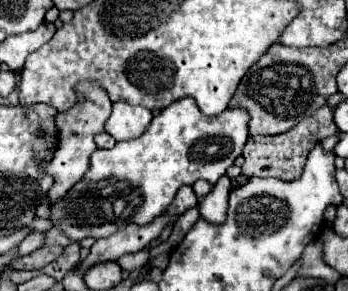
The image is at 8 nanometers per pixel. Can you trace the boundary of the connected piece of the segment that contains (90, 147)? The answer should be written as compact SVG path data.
M78 84L76 88L80 92L80 102L70 108L68 112L60 112L56 116L56 126L60 130L60 146L52 158L52 162L48 164L48 172L54 176L54 186L48 192L50 202L60 200L78 180L82 180L82 176L88 170L88 158L90 154L96 150L96 142L94 136L104 132L104 124L110 116L110 108L112 102L108 100L108 94L104 94L104 90L96 84Z

